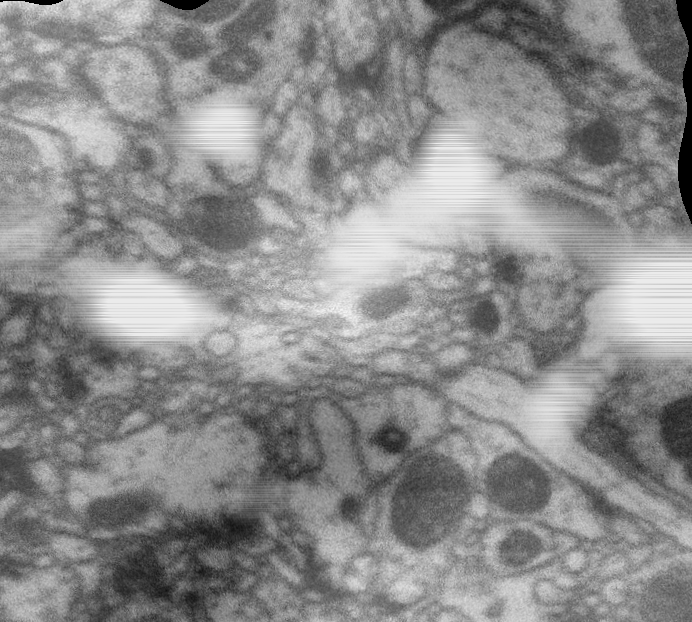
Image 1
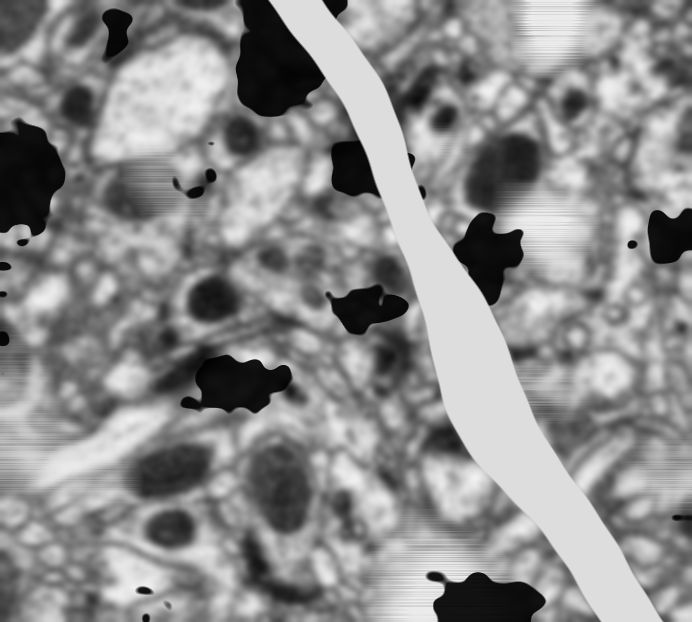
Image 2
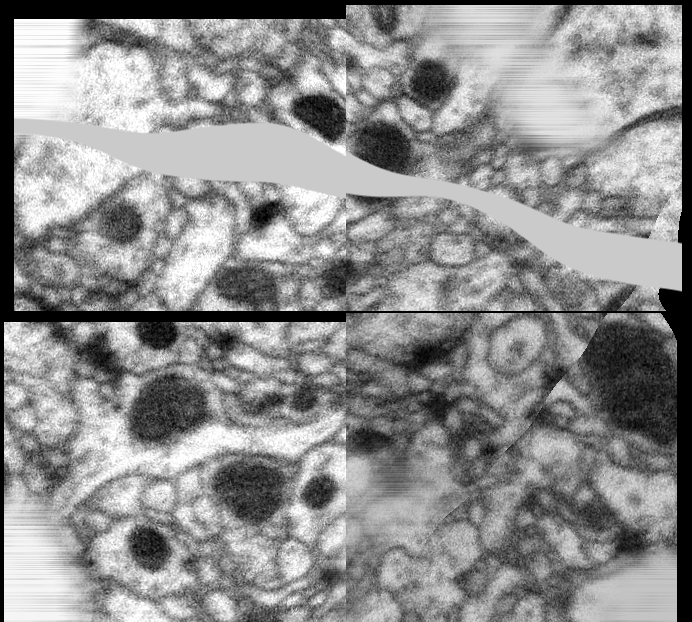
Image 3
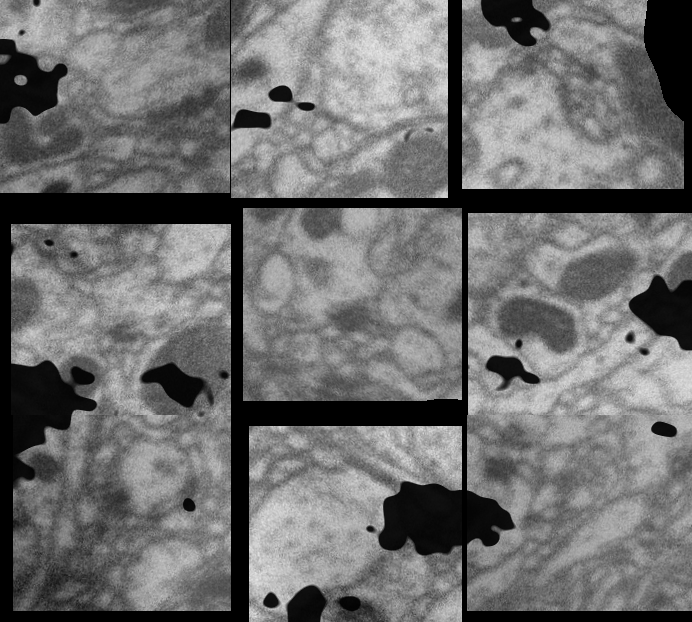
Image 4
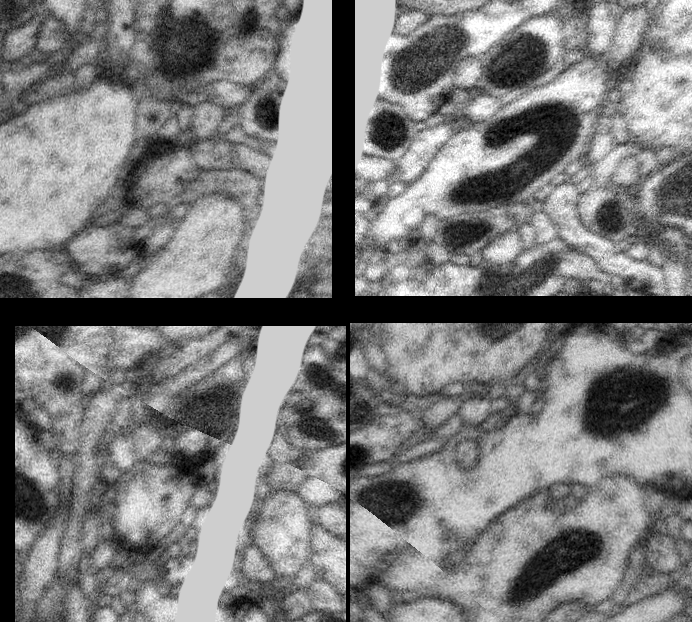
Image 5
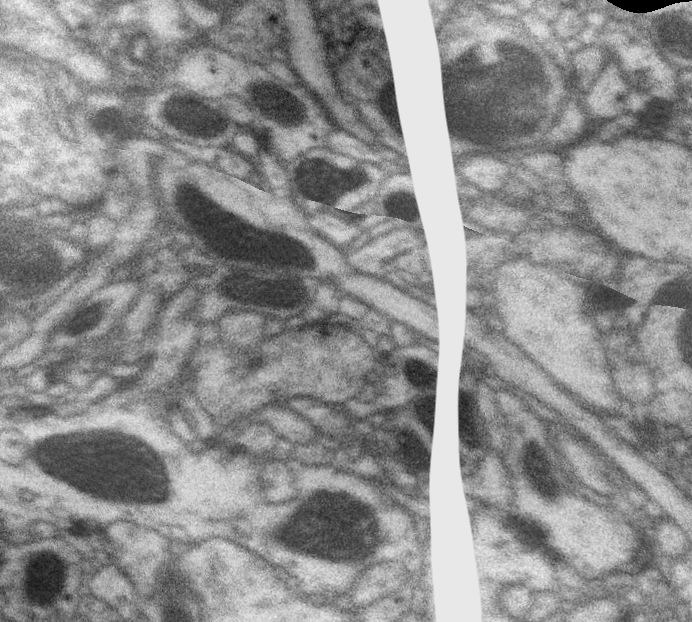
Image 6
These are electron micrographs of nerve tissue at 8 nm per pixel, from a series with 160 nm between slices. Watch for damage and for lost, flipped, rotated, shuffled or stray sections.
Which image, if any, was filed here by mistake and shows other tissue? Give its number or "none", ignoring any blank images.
none

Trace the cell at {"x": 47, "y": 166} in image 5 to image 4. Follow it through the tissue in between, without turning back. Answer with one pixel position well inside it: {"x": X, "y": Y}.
{"x": 318, "y": 532}

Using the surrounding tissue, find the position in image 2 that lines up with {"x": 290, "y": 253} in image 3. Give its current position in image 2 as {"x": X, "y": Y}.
{"x": 354, "y": 239}

